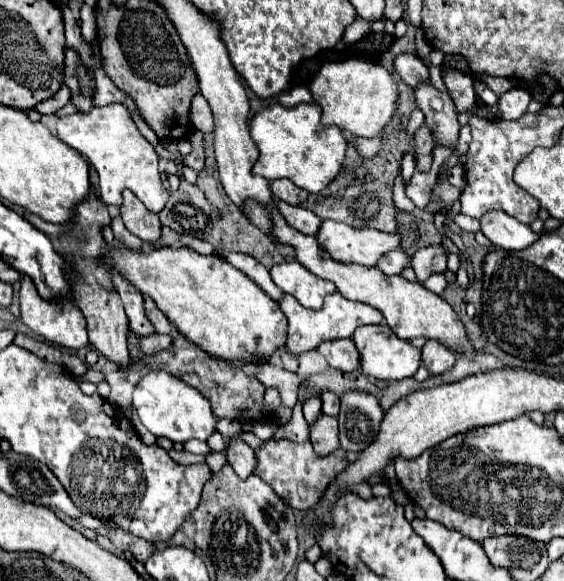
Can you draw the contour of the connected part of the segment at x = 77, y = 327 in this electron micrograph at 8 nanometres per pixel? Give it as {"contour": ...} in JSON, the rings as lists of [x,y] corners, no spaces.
{"contour":[[[23,275],[21,277],[21,291],[19,291],[19,301],[21,301],[21,321],[33,329],[37,335],[41,335],[43,339],[51,341],[51,343],[57,343],[61,347],[67,347],[67,349],[83,349],[89,345],[89,335],[87,335],[87,323],[85,323],[85,317],[83,313],[79,311],[79,307],[75,307],[71,301],[61,301],[61,303],[49,303],[45,301],[33,281]]]}

